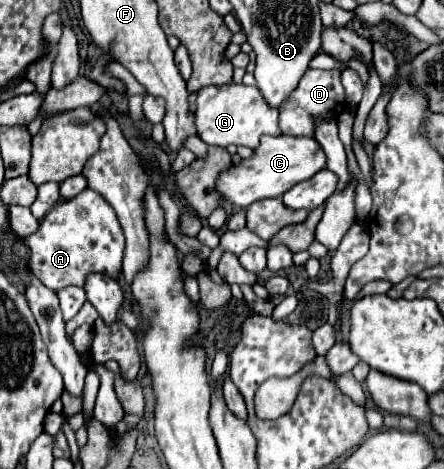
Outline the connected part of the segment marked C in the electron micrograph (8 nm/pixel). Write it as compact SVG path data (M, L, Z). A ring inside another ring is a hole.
M263 136L255 156L241 160L241 166L231 166L219 176L219 192L235 208L247 208L255 200L277 198L295 184L311 178L325 168L323 148L309 136Z

